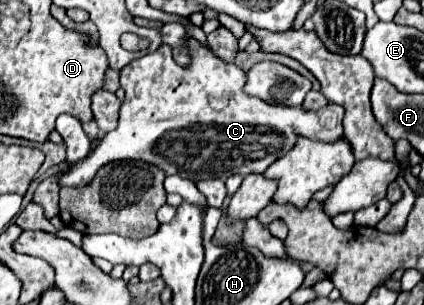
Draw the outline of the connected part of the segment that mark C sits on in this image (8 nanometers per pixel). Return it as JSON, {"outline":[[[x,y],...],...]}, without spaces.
{"outline":[[[187,38],[185,46],[191,54],[189,66],[179,66],[173,60],[173,48],[163,44],[155,52],[145,54],[143,58],[137,58],[121,68],[121,88],[125,90],[125,100],[119,114],[119,126],[113,132],[107,132],[87,158],[67,164],[67,170],[59,180],[61,186],[85,186],[95,176],[97,168],[115,160],[143,160],[155,164],[167,176],[177,174],[193,182],[207,178],[225,180],[233,174],[245,176],[251,172],[265,172],[267,166],[291,150],[297,136],[327,142],[339,140],[343,136],[341,122],[345,108],[339,104],[327,104],[315,112],[307,112],[303,108],[271,106],[259,98],[243,94],[245,72],[241,68],[223,62],[195,38]]]}

